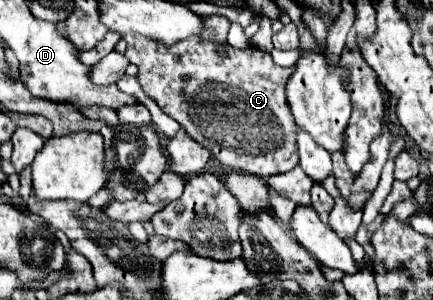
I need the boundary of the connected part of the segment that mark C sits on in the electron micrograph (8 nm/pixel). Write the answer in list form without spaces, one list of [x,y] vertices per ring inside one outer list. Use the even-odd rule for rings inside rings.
[[[136,34],[124,38],[128,42],[126,56],[138,66],[136,80],[142,90],[196,142],[204,144],[220,164],[264,180],[288,172],[298,164],[296,124],[284,90],[292,68],[276,66],[272,56],[258,48],[228,48],[230,56],[220,58],[216,56],[216,44],[198,38],[162,52],[158,52],[158,44],[150,38]]]

